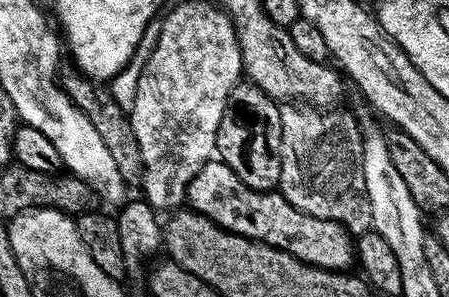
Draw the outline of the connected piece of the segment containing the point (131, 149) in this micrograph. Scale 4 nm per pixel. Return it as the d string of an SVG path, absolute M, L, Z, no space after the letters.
M63 67L58 79L64 92L90 118L95 130L101 135L102 142L105 143L106 148L113 155L114 164L118 168L124 184L131 189L132 187L139 189L144 180L144 163L127 111L116 104L107 87L100 85L97 81L92 81L75 67Z

